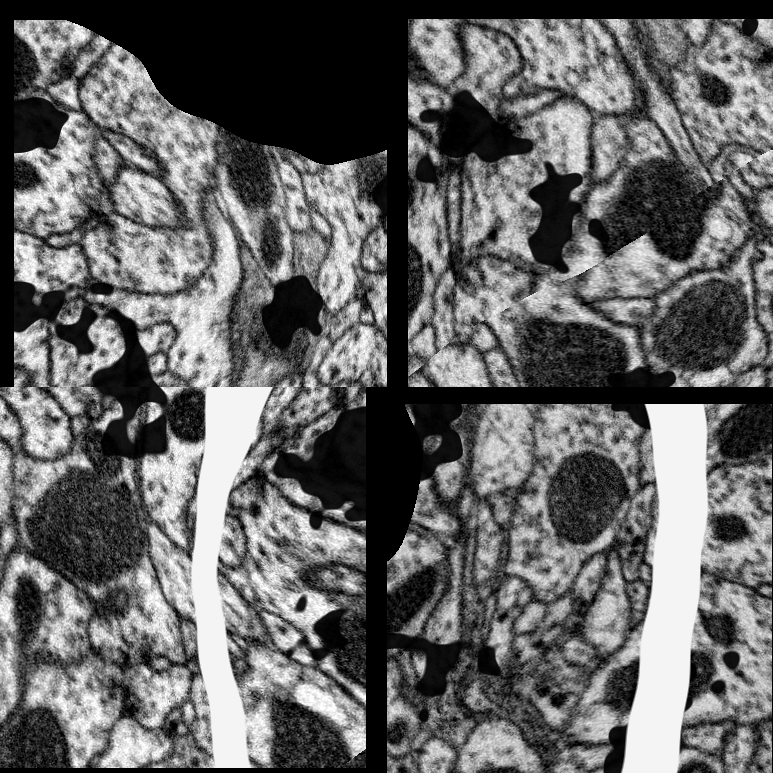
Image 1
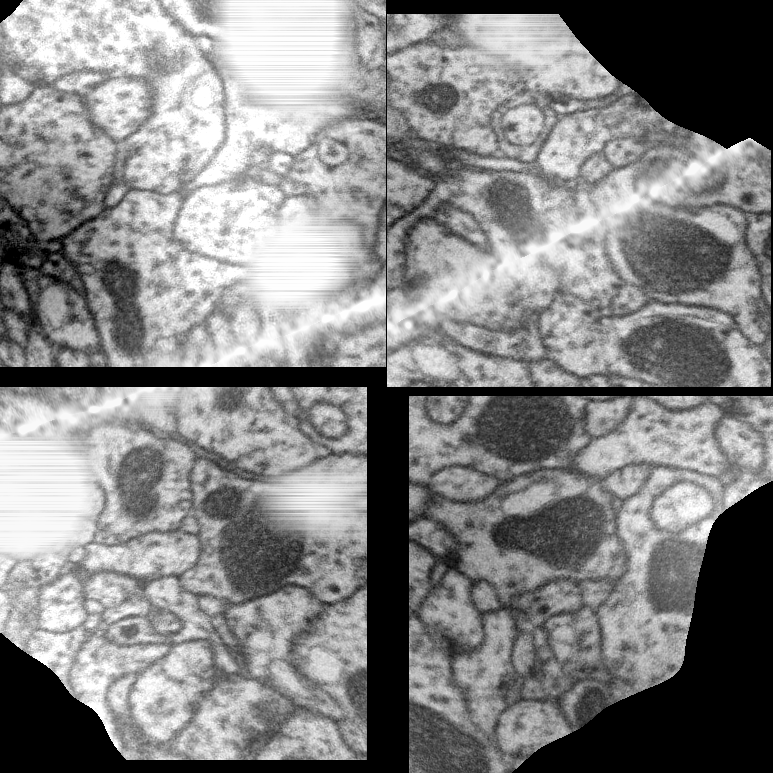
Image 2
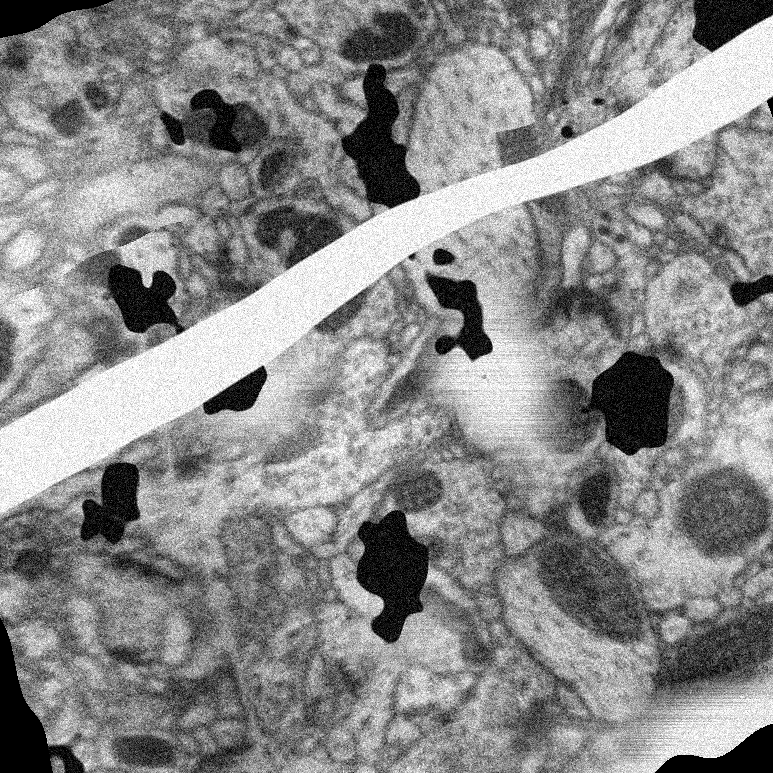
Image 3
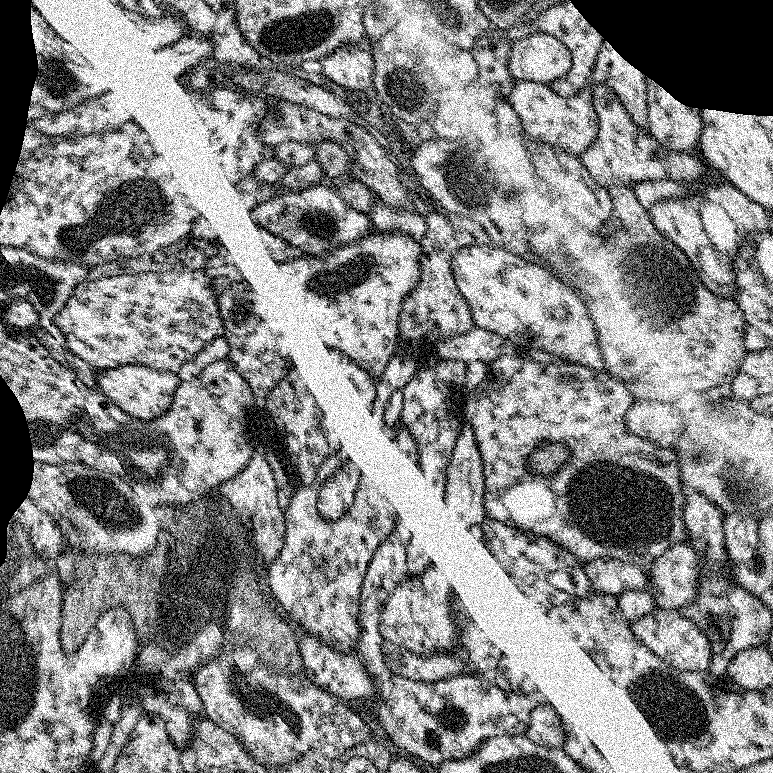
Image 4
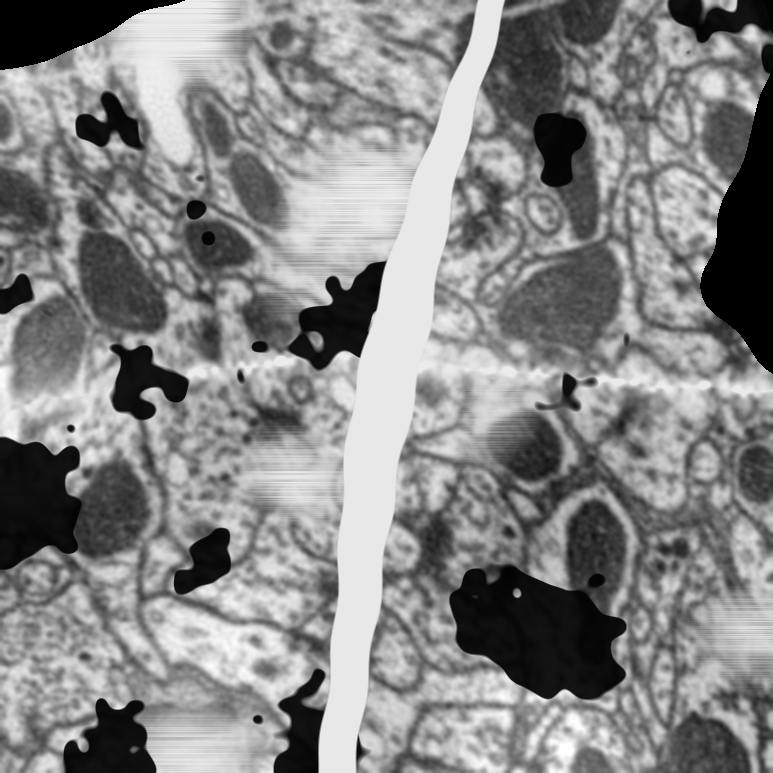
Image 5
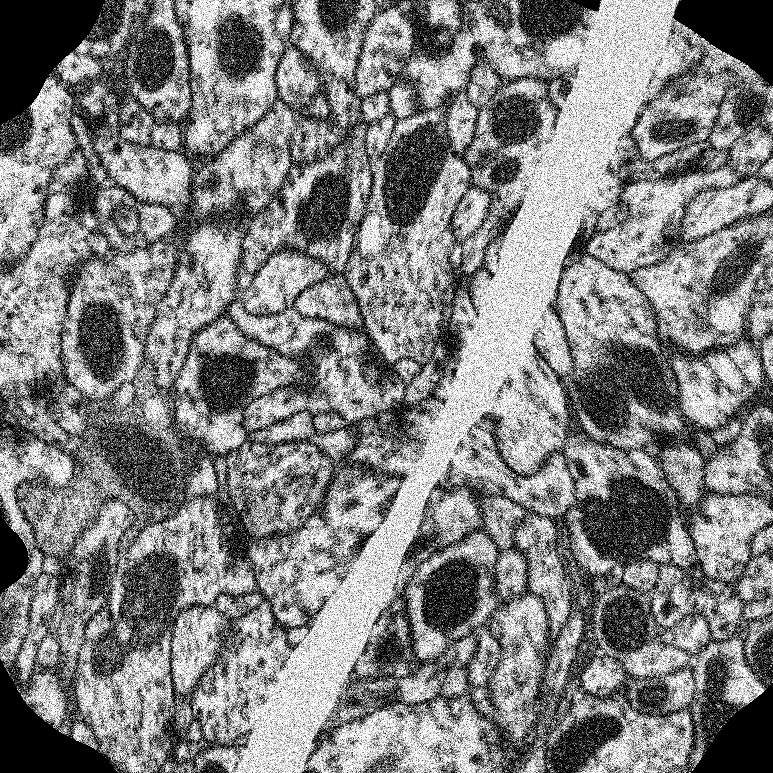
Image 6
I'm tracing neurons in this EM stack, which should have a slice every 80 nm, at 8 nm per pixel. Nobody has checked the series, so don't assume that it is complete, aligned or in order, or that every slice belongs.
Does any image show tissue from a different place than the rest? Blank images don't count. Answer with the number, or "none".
3

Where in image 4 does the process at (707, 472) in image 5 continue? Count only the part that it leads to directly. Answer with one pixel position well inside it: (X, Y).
(451, 120)

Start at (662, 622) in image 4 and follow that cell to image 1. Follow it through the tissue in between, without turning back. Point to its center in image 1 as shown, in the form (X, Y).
(501, 371)

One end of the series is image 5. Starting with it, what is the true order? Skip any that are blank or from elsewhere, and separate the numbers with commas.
5, 1, 2, 4, 6

